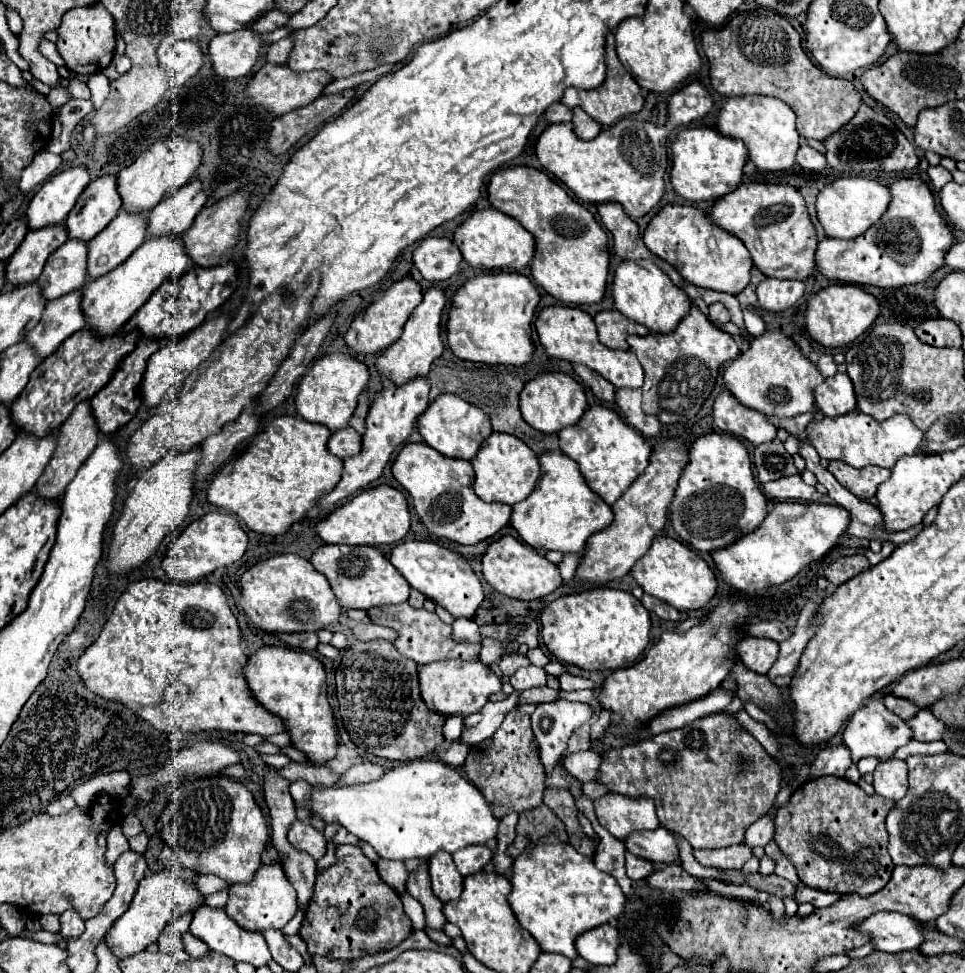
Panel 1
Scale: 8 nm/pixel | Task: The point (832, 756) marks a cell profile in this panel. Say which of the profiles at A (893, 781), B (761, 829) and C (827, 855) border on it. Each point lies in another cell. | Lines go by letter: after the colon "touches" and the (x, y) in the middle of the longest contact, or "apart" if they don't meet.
A: apart
B: apart
C: touches (826, 775)

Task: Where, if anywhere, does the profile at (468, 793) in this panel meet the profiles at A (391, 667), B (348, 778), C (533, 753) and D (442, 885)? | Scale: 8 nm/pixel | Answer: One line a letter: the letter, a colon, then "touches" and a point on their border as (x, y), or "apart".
A: touches (414, 759)
B: touches (360, 783)
C: touches (482, 794)
D: touches (438, 851)

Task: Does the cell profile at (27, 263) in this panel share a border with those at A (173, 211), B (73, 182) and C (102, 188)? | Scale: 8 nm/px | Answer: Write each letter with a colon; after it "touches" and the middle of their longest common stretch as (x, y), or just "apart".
A: apart
B: touches (46, 226)
C: touches (66, 229)

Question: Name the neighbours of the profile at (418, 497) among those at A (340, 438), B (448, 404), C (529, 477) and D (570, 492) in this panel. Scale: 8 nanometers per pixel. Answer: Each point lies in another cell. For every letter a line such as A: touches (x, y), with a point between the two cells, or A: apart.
A: apart
B: touches (444, 453)
C: touches (478, 495)
D: touches (510, 515)

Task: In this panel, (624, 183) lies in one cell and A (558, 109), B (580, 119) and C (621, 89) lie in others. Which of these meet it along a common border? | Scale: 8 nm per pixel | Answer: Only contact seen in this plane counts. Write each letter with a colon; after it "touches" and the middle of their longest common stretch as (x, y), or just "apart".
A: touches (559, 122)
B: touches (580, 137)
C: touches (615, 122)

